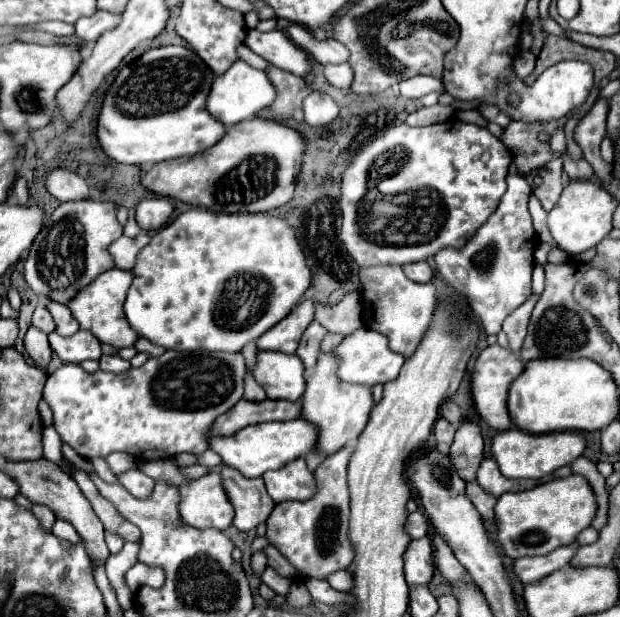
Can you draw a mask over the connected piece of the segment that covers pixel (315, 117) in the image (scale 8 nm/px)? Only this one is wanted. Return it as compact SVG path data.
M313 92L303 102L305 122L311 126L327 126L339 116L339 106L333 102L331 96L325 96L321 92Z

